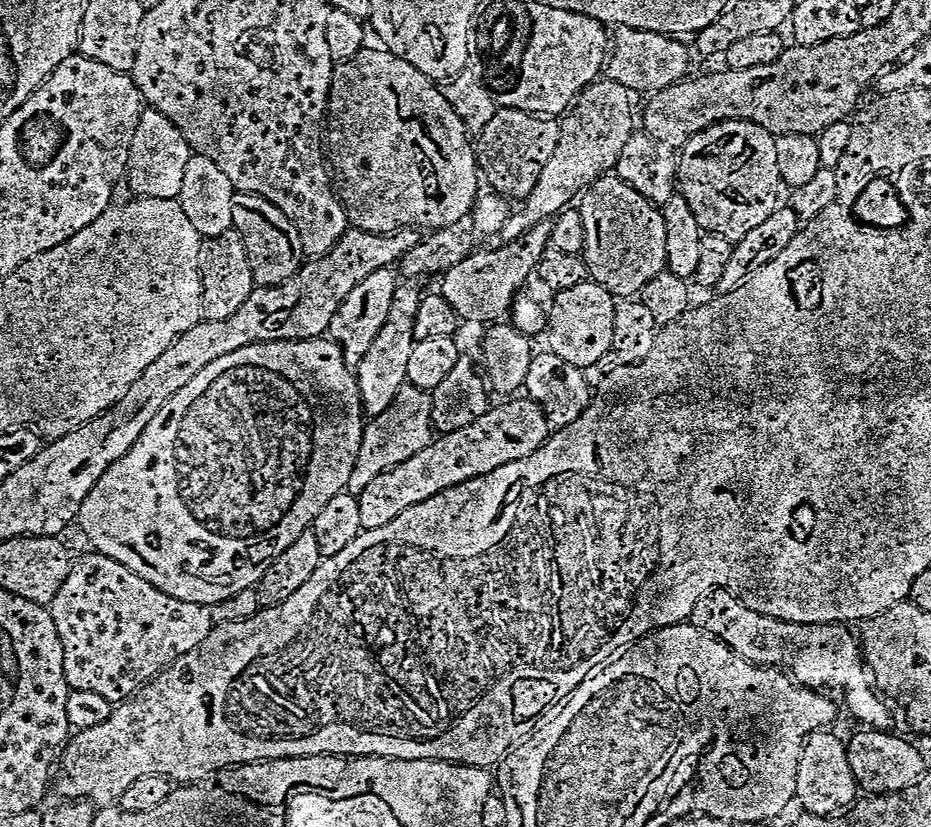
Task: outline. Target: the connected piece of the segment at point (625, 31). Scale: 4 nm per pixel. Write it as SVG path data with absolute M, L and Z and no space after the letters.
M630 26L616 28L610 44L610 55L606 60L606 76L618 86L626 86L633 94L648 92L655 94L670 86L689 79L694 52L683 39L675 36L663 36L657 32L634 30Z

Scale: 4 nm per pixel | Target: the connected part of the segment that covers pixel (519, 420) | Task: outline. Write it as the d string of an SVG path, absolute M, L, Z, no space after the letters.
M512 398L489 407L488 412L474 426L466 426L466 430L454 430L443 433L433 439L422 454L414 454L410 462L402 462L389 472L378 474L366 490L358 497L358 510L362 517L365 532L382 530L382 526L390 526L398 514L406 514L410 506L418 506L454 486L462 486L474 478L482 478L494 470L502 470L502 466L510 466L510 462L522 462L522 458L530 458L548 441L550 425L546 414L533 400Z

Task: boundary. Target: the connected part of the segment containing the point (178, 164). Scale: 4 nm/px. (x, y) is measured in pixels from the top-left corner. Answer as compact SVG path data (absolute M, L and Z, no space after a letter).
M148 106L140 113L138 130L134 130L134 142L130 146L130 158L126 173L126 184L133 188L137 197L179 200L182 178L186 178L186 165L194 155L186 142L182 130L166 118L157 108Z

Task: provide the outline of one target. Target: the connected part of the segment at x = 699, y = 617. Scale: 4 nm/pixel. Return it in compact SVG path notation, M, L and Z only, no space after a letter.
M719 590L707 592L705 596L698 598L698 606L694 606L690 623L698 630L709 632L714 639L721 640L749 664L781 669L791 679L793 676L797 685L808 690L841 692L849 714L854 719L861 720L864 723L861 725L872 730L888 730L893 727L887 706L876 697L877 689L870 683L861 641L855 631L851 632L848 624L795 624L775 620L766 614L750 610L734 594Z

